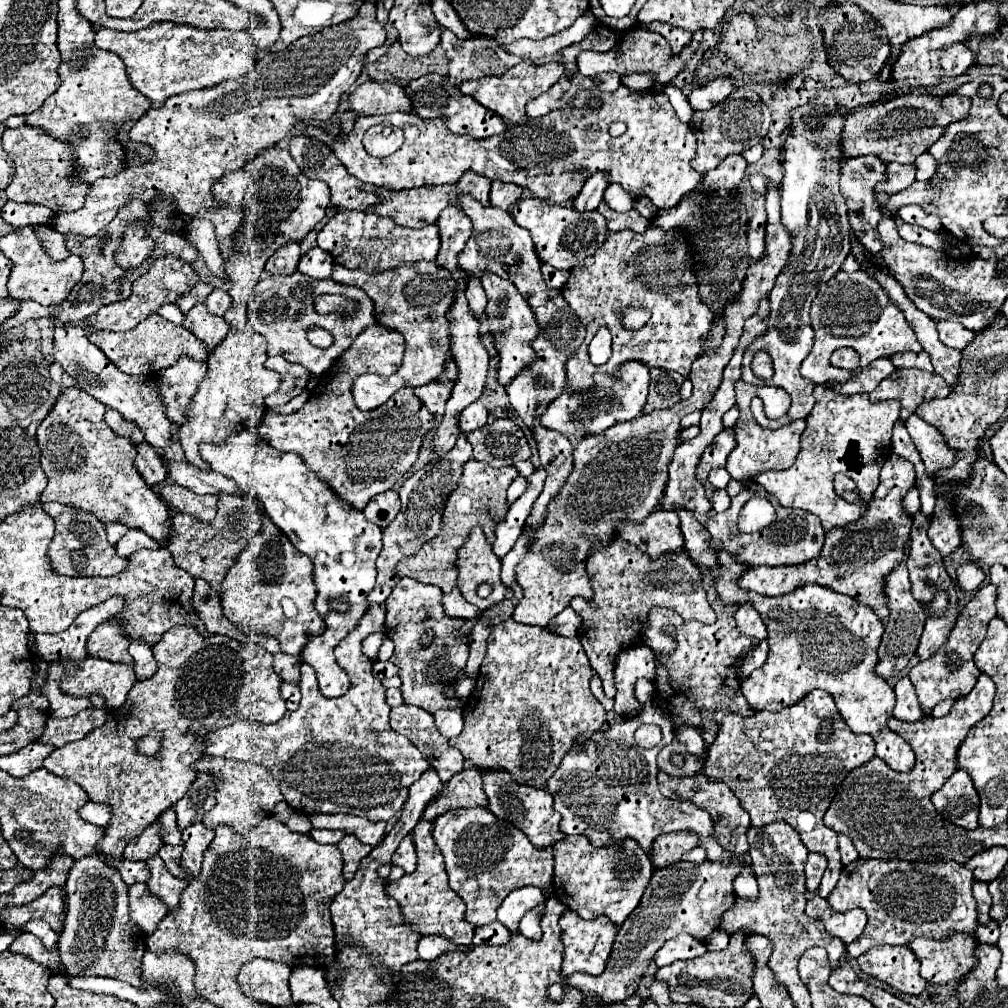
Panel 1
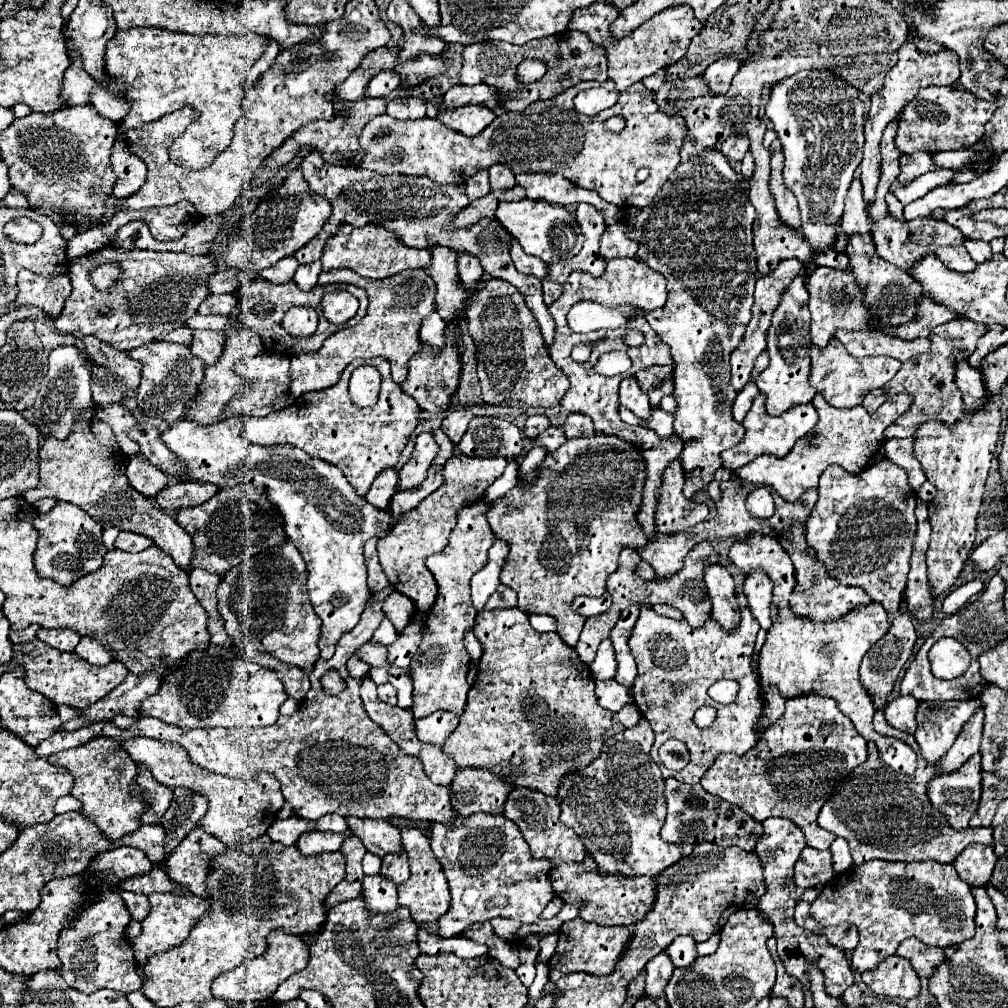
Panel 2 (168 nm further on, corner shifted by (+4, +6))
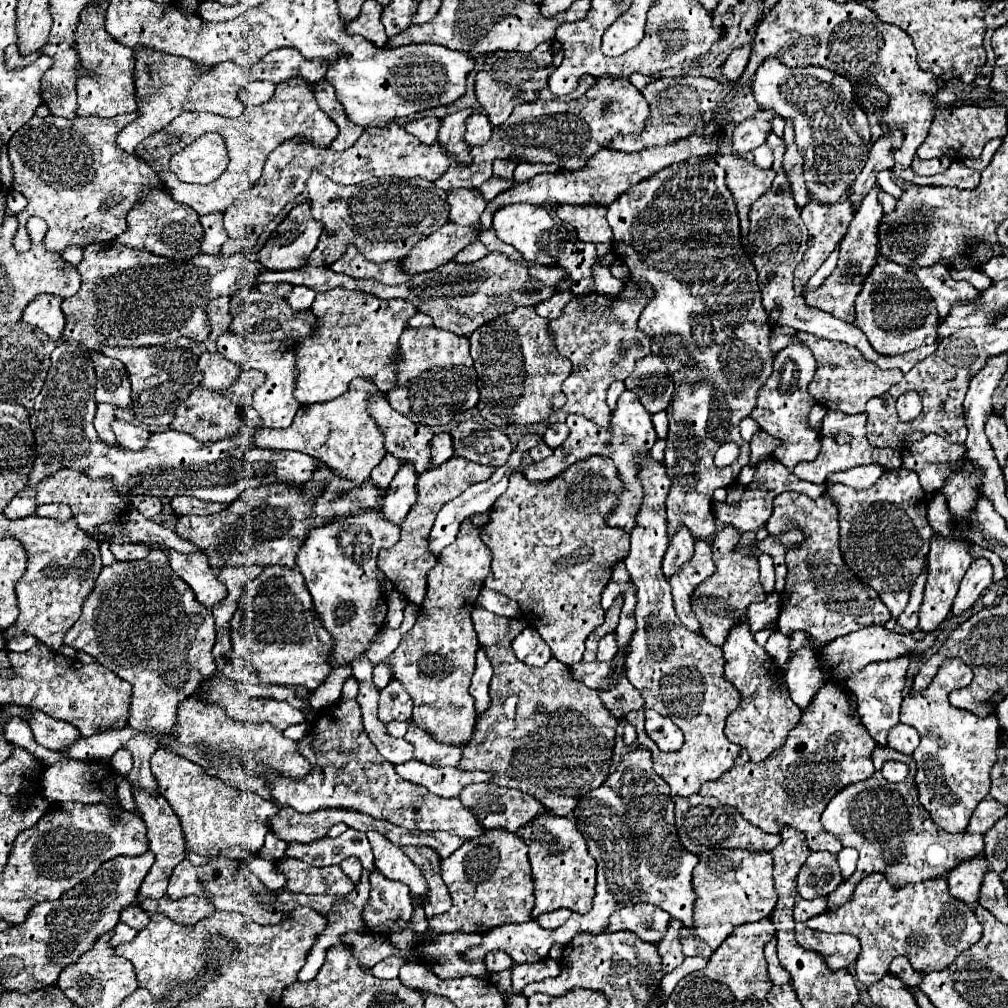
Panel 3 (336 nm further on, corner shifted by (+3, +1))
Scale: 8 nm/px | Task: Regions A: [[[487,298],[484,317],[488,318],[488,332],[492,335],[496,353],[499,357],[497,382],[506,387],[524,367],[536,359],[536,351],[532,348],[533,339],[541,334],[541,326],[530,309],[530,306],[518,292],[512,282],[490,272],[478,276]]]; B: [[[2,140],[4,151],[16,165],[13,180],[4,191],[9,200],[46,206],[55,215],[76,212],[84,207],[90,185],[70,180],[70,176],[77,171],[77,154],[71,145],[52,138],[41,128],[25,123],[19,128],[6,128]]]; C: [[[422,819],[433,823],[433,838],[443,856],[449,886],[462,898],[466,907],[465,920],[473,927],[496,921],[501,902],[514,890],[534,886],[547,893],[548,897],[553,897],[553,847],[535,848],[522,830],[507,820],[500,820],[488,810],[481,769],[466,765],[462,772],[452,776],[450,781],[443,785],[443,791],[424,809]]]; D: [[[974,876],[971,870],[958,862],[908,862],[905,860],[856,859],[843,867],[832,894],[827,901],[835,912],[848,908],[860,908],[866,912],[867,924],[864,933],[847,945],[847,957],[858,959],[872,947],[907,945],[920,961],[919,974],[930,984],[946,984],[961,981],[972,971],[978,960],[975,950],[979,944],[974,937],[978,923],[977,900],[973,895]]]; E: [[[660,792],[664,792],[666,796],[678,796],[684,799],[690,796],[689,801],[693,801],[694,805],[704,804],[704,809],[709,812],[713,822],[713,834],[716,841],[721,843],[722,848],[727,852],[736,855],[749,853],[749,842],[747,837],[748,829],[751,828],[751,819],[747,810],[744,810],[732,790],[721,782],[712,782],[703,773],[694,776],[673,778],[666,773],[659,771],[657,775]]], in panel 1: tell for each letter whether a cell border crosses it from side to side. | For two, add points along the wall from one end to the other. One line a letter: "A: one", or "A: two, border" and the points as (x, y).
A: one
B: one
C: two, border (487, 807), (475, 806), (450, 809), (441, 813), (433, 822)
D: two, border (973, 936), (962, 932), (956, 932), (948, 939), (919, 936), (915, 937), (907, 945)
E: one

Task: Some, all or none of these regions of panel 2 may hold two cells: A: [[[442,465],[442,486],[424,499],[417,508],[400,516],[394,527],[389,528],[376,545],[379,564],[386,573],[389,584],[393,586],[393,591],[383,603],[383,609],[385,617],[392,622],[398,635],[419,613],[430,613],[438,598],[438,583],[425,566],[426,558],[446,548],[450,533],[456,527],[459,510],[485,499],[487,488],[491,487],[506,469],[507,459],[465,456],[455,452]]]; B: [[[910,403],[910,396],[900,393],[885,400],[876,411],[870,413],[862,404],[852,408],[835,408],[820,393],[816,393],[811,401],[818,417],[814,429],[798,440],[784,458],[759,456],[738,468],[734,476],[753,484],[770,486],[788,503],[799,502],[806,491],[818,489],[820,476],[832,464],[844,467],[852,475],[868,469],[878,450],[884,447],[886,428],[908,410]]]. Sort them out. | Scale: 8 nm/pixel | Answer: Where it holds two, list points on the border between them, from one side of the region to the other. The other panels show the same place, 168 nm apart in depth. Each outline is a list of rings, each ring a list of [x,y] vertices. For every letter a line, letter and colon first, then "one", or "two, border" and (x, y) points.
A: two, border (393, 590), (395, 589), (405, 594), (415, 604), (415, 608), (419, 612)
B: one

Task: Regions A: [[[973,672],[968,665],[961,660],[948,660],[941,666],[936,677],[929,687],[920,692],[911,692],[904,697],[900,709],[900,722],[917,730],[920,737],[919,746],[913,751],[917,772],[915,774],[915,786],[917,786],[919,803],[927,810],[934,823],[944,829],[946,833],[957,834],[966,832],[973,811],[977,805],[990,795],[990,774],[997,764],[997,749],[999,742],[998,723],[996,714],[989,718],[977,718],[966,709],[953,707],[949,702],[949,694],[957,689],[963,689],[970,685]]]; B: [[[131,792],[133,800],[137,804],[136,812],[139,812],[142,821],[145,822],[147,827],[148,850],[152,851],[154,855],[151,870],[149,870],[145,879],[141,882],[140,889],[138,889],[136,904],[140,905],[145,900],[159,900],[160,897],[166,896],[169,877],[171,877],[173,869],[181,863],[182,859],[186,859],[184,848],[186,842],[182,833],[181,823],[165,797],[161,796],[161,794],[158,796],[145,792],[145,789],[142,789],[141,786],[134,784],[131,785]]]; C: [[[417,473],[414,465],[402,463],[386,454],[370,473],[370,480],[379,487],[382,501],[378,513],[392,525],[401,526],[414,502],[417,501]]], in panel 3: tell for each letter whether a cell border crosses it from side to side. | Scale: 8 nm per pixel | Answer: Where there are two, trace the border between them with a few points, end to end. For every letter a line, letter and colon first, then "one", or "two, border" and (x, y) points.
A: one
B: one
C: two, border (402, 463), (383, 491), (383, 494)

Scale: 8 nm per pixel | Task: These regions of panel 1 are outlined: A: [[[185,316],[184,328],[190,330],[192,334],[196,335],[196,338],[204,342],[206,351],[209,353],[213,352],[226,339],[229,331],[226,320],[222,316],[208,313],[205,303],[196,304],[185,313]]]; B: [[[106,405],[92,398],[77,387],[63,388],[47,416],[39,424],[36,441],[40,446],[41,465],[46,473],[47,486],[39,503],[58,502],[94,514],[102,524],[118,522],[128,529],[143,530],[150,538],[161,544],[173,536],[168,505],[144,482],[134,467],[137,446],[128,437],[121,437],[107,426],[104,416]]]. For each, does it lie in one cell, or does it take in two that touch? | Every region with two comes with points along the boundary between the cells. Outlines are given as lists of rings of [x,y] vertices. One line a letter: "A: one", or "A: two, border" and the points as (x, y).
A: one
B: one

